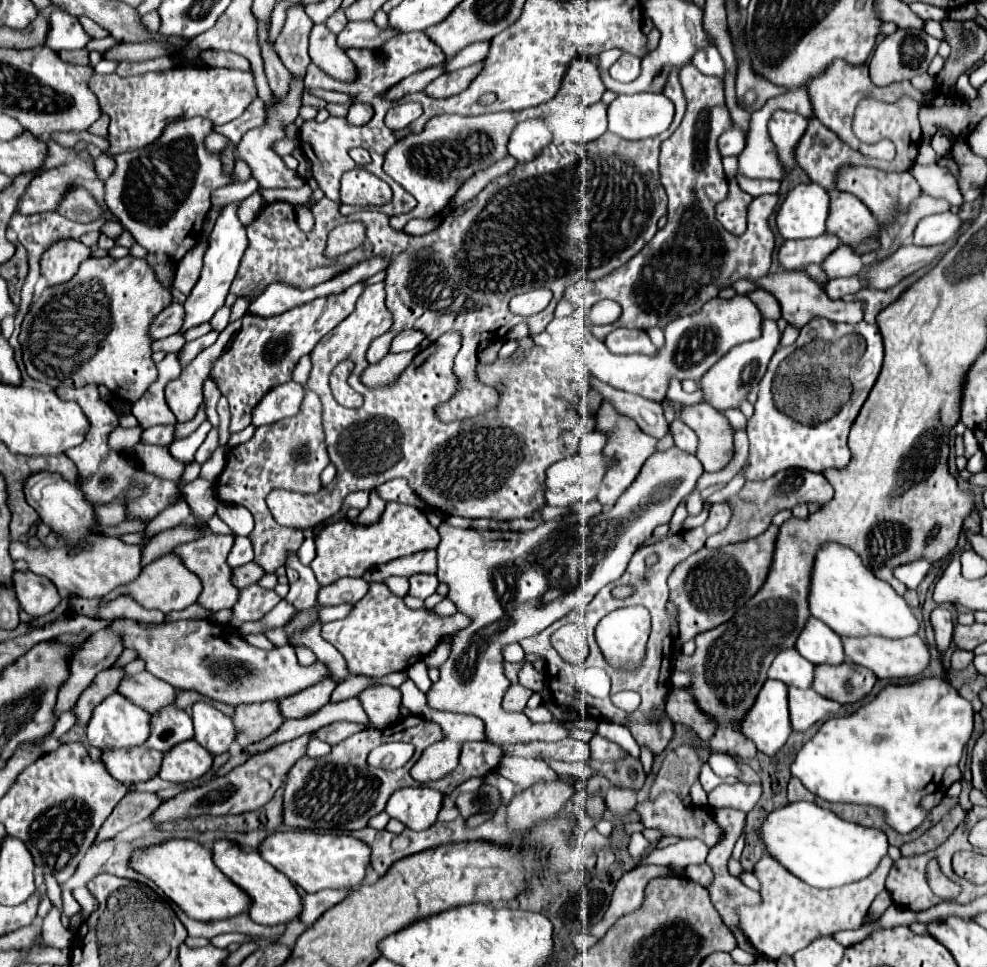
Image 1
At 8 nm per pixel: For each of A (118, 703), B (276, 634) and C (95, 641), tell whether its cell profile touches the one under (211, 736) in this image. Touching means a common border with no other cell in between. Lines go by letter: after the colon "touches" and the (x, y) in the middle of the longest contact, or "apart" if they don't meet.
A: apart
B: apart
C: apart

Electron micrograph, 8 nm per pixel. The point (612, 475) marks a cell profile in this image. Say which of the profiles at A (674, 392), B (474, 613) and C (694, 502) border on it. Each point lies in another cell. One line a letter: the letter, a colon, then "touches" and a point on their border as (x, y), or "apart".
A: apart
B: touches (632, 482)
C: apart

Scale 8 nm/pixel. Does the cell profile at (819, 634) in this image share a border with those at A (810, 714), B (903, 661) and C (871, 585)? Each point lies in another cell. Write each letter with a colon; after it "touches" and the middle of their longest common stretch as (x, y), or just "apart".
A: apart
B: touches (843, 648)
C: touches (826, 624)

